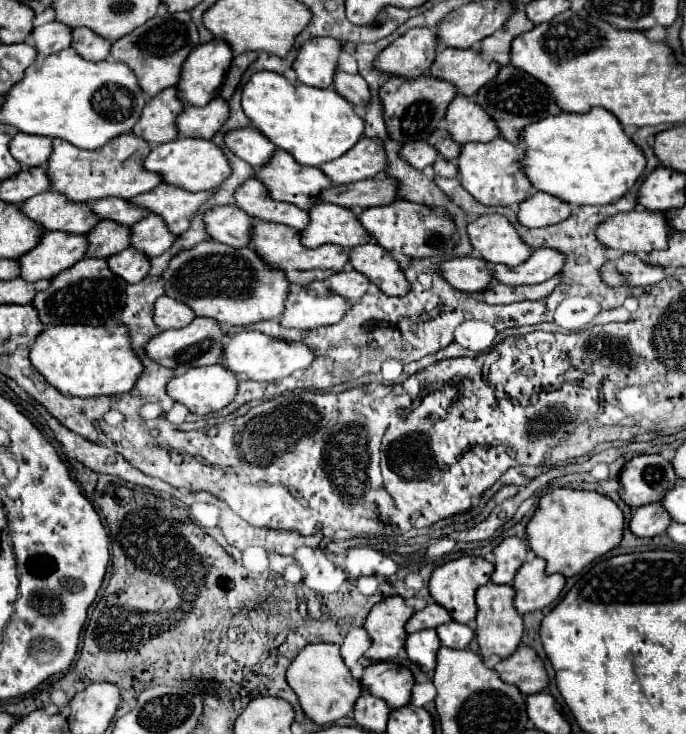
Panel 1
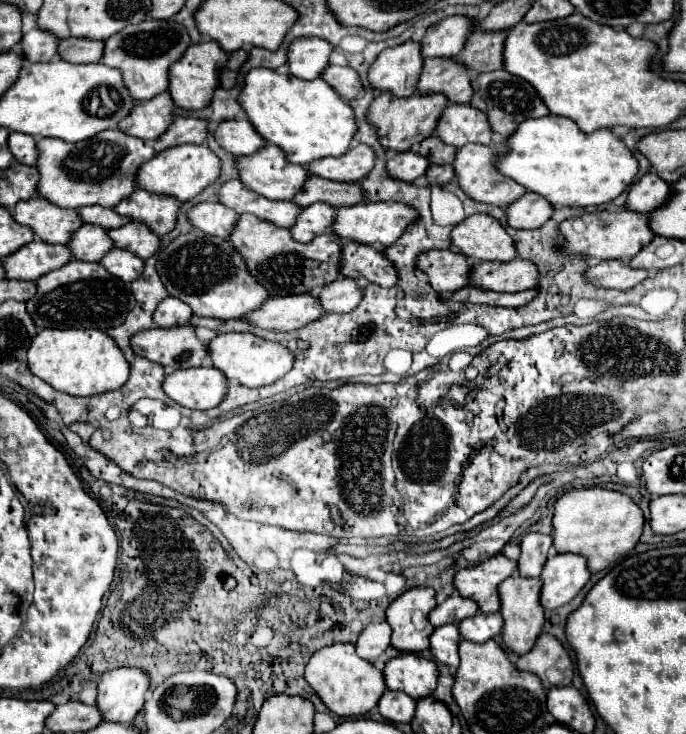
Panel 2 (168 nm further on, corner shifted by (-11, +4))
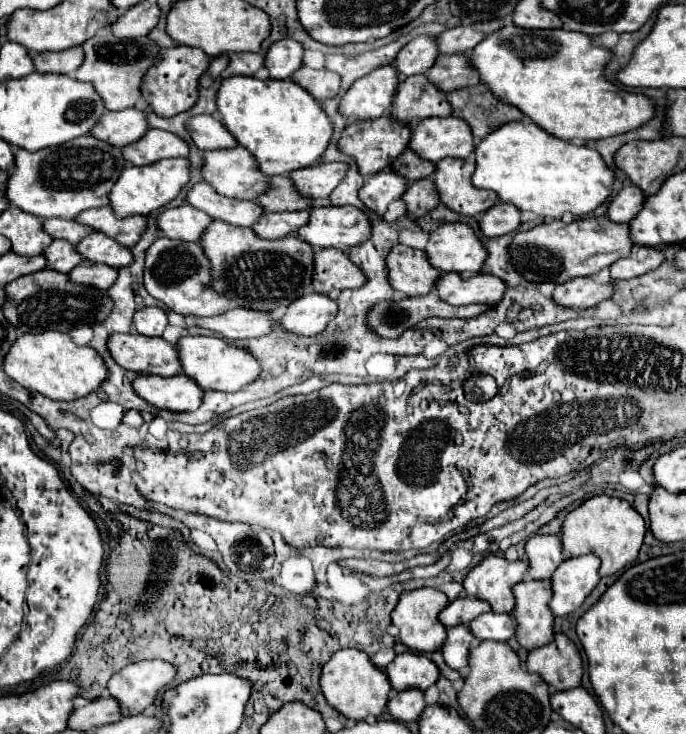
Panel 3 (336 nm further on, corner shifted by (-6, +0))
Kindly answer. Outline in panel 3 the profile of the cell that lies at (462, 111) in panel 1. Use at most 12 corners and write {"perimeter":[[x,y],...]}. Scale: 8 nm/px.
{"perimeter":[[427,118],[407,148],[433,164],[469,160],[475,138],[461,118]]}

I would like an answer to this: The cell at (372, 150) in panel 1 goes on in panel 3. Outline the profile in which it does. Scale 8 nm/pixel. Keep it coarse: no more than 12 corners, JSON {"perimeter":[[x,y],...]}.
{"perimeter":[[317,164],[291,172],[297,192],[329,198],[347,164]]}

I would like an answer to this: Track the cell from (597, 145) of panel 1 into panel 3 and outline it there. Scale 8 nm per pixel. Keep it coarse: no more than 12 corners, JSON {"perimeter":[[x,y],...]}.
{"perimeter":[[507,122],[475,148],[475,188],[541,218],[611,194],[601,154]]}

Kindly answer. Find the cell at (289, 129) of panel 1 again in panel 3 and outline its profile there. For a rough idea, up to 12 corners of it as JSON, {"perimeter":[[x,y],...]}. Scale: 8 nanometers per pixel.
{"perimeter":[[225,78],[221,124],[265,176],[319,162],[331,122],[293,80]]}

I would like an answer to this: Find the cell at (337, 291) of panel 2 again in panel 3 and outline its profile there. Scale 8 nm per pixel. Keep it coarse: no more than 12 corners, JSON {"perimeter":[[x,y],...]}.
{"perimeter":[[307,292],[277,320],[285,332],[315,336],[337,302]]}

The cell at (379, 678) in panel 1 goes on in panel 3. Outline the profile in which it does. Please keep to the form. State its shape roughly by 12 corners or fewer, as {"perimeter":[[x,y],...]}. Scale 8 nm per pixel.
{"perimeter":[[399,654],[387,666],[395,690],[427,690],[439,668],[425,654]]}

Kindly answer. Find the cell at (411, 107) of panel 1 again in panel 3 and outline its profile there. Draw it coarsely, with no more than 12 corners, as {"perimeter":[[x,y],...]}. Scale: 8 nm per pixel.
{"perimeter":[[389,116],[347,124],[337,148],[361,176],[385,170],[411,130]]}

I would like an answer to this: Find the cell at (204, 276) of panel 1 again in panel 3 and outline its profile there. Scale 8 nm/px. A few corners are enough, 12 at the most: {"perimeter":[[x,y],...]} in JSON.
{"perimeter":[[159,236],[145,252],[145,288],[183,316],[229,300],[209,286],[197,242]]}

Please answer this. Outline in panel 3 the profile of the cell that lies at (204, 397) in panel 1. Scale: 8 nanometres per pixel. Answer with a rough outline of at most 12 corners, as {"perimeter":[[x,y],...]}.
{"perimeter":[[141,374],[133,390],[151,406],[193,412],[203,390],[183,374]]}

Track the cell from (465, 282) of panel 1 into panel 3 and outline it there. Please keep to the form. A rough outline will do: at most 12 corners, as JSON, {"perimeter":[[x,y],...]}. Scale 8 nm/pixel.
{"perimeter":[[397,244],[387,280],[405,296],[435,288],[439,272],[423,250]]}

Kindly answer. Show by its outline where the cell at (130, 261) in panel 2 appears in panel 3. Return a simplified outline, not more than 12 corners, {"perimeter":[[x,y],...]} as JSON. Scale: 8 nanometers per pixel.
{"perimeter":[[83,260],[69,272],[71,282],[107,290],[117,270]]}

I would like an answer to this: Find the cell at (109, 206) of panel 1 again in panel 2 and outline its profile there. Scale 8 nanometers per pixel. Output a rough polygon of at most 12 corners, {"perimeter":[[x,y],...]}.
{"perimeter":[[86,206],[80,210],[84,222],[108,230],[124,226],[116,210],[106,206]]}

